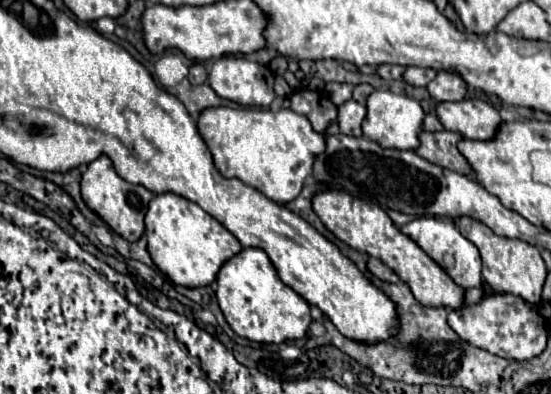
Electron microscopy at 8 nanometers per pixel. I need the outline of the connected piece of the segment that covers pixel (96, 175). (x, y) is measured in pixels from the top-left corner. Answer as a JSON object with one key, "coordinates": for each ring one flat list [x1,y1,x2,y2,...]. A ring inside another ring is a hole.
{"coordinates":[[99,156,83,172,81,196,87,202,87,206,91,210,95,210,113,232,117,232,119,236,123,236,129,242,137,242,143,236,143,232,145,232,145,222,143,220,145,220,145,214,147,214,147,206,149,206,151,198,155,198,155,194,149,192,147,188,125,182,115,172,115,168,113,168,113,164,107,156]]}

